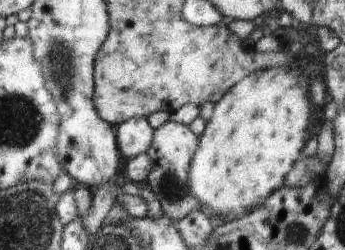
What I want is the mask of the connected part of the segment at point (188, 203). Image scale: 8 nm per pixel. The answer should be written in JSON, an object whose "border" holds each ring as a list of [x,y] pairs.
{"border":[[[168,120],[153,131],[153,141],[147,152],[150,161],[152,161],[152,172],[145,185],[160,201],[162,211],[164,211],[163,215],[170,217],[170,219],[176,219],[176,221],[182,220],[193,210],[202,208],[190,193],[188,185],[188,169],[190,169],[190,161],[192,161],[198,143],[199,138],[192,133],[187,125],[180,125]]]}

